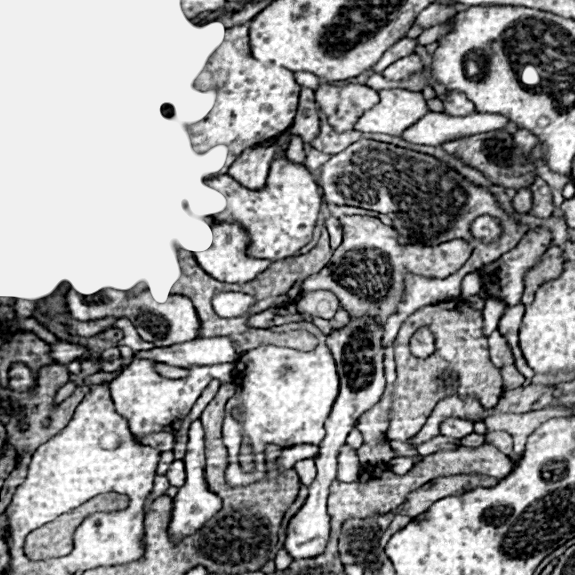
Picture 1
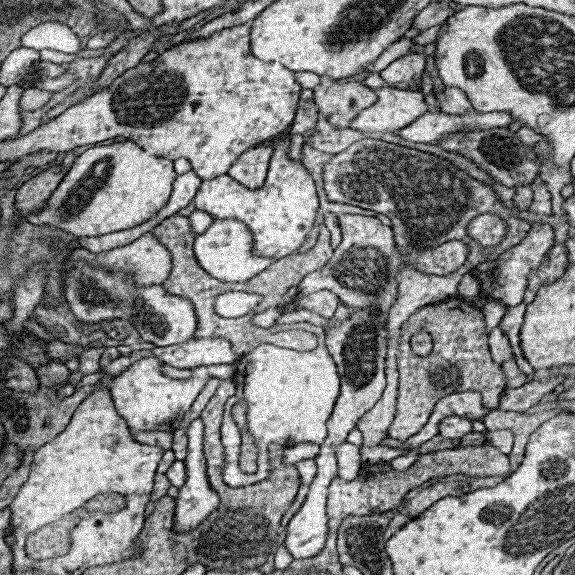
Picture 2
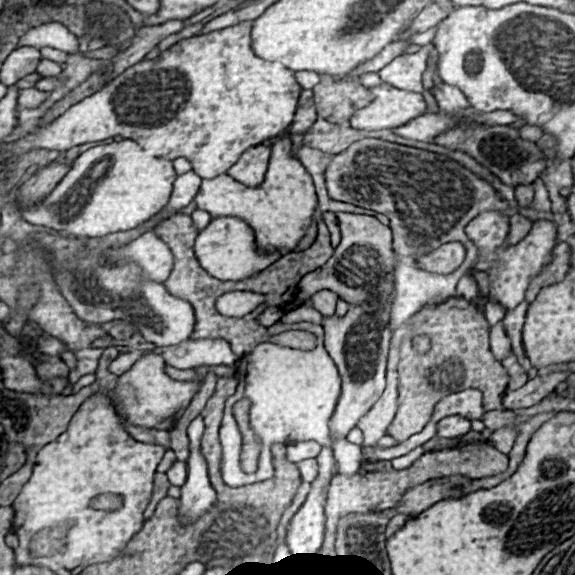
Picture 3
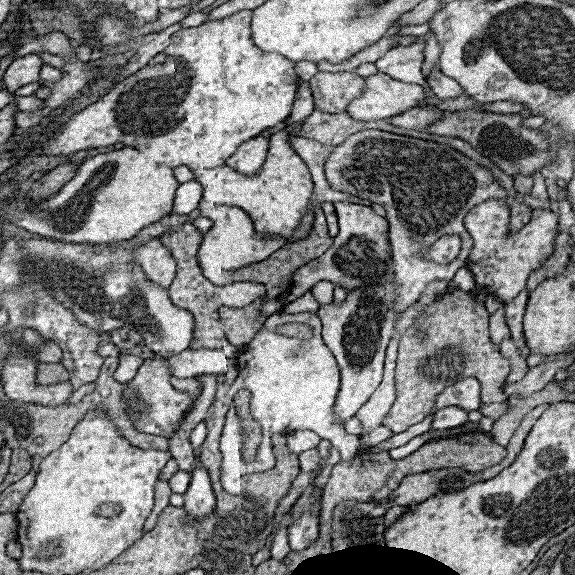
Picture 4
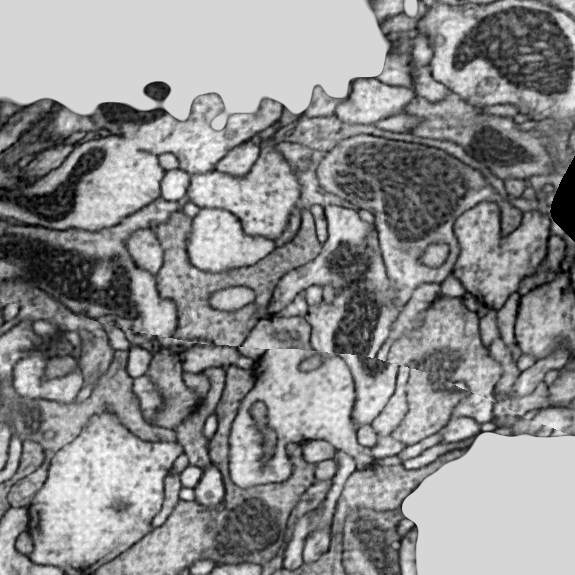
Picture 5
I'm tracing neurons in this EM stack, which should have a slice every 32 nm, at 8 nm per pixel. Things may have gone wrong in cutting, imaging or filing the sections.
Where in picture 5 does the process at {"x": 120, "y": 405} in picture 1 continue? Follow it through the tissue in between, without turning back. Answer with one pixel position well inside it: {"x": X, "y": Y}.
{"x": 165, "y": 369}

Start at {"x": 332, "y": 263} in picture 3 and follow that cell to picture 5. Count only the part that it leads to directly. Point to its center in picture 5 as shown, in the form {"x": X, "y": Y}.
{"x": 344, "y": 257}

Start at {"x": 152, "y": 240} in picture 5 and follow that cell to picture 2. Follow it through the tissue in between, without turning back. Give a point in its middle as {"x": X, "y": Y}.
{"x": 149, "y": 261}

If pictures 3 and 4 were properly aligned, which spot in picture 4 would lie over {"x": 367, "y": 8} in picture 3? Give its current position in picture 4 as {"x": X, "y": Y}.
{"x": 365, "y": 0}

